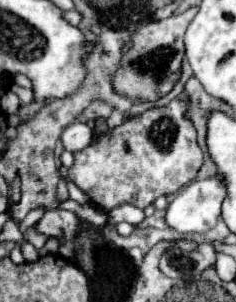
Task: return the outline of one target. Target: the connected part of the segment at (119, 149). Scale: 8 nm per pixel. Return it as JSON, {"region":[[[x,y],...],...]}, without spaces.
{"region":[[[173,99],[165,107],[147,109],[141,115],[127,117],[115,129],[99,135],[87,149],[75,153],[75,163],[69,169],[71,181],[105,213],[123,203],[145,209],[157,197],[177,193],[195,179],[203,165],[195,129],[183,113],[183,103]]]}

